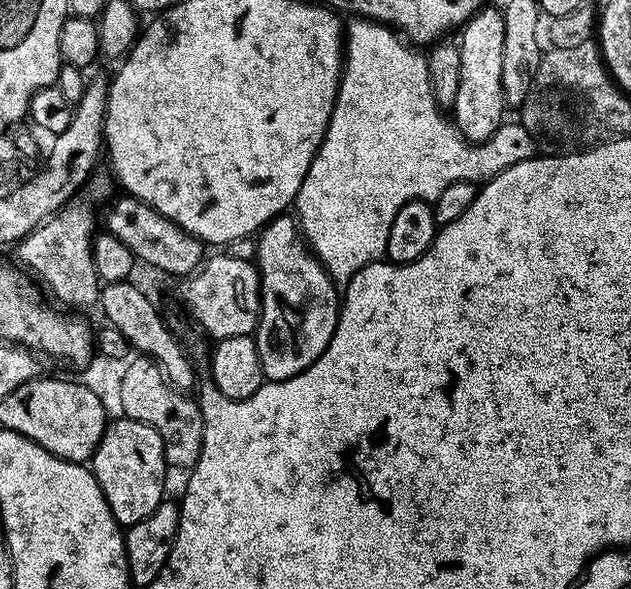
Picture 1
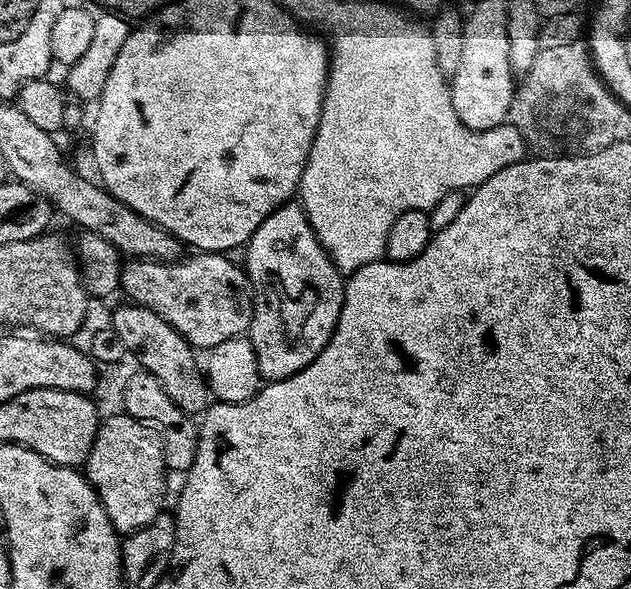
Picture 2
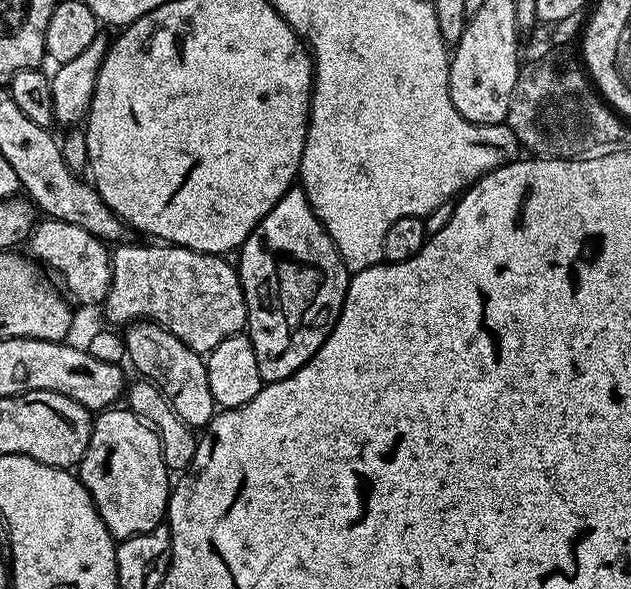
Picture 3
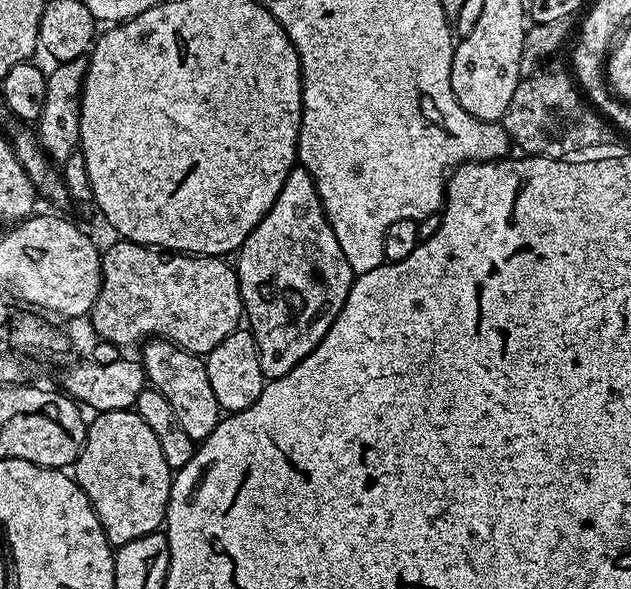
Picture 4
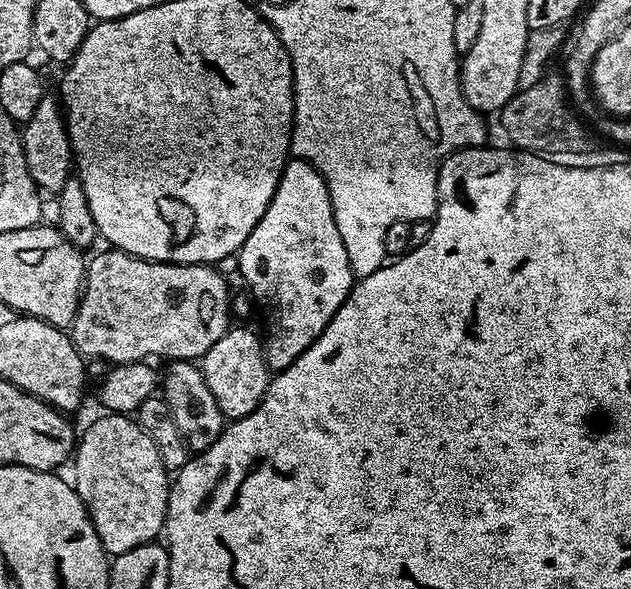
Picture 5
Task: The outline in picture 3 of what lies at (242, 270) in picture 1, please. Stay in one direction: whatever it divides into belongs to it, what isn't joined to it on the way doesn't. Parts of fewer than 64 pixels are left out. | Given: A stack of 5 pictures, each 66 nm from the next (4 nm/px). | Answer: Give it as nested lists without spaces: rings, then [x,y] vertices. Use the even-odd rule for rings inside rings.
[[[160,242],[128,243],[121,243],[111,249],[112,281],[102,305],[102,311],[105,318],[109,320],[107,322],[109,325],[127,326],[138,320],[152,320],[166,330],[170,330],[170,334],[182,338],[186,346],[190,346],[195,352],[201,354],[213,352],[218,342],[245,331],[248,307],[240,285],[240,274],[233,265],[231,268],[224,261],[227,259],[223,255],[165,246]]]

